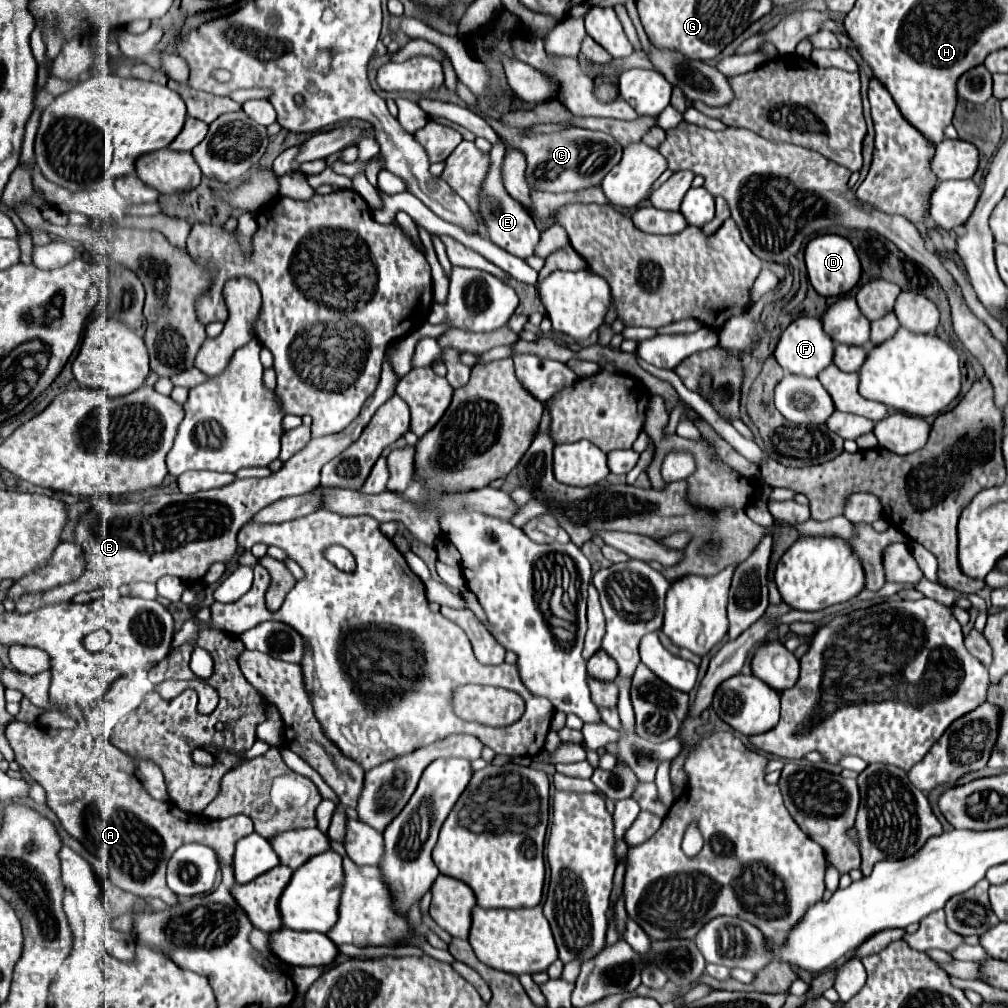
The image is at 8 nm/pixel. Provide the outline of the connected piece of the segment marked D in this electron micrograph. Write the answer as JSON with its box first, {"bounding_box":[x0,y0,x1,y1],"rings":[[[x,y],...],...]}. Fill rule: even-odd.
{"bounding_box":[805,234,861,296],"rings":[[[837,234],[811,238],[805,246],[805,264],[809,272],[809,282],[821,296],[843,296],[859,282],[861,276],[861,264],[855,254],[855,248],[847,238]]]}

